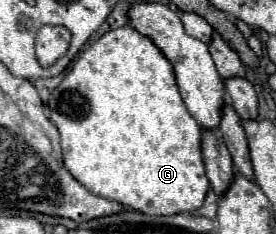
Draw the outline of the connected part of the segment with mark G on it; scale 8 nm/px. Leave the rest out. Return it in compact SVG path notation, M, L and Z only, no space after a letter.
M123 26L123 28L115 28L105 32L99 40L95 40L93 44L89 44L69 66L63 82L51 92L49 102L47 102L47 116L49 120L57 126L59 134L61 134L61 150L63 150L63 166L69 170L69 174L81 182L89 192L115 200L131 210L149 214L149 216L161 216L161 214L179 214L179 212L193 212L203 204L203 198L207 194L209 188L209 180L205 176L205 168L203 168L203 158L201 158L201 126L197 124L197 120L187 112L179 90L177 90L177 82L175 82L175 74L171 64L165 60L165 56L161 54L161 50L145 36L141 36L137 30L133 30L131 26Z

